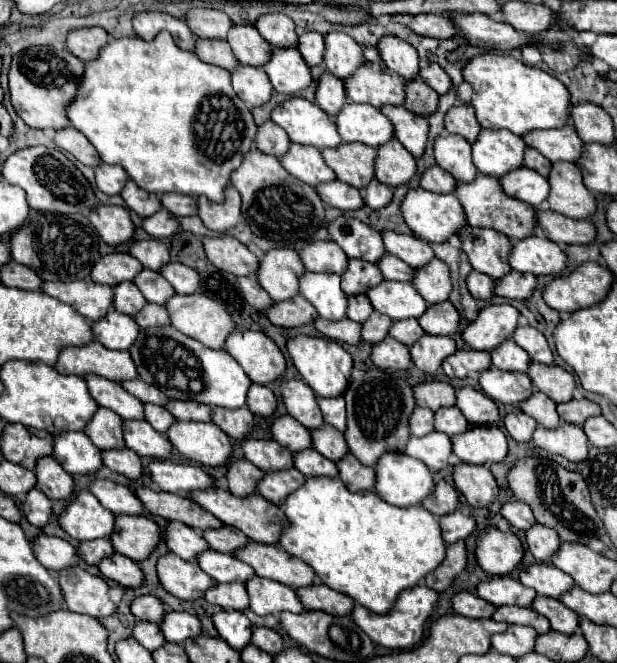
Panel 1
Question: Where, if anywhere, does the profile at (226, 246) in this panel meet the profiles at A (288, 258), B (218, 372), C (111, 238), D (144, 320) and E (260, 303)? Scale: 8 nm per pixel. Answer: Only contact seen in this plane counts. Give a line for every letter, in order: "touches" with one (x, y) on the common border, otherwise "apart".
A: touches (257, 268)
B: apart
C: apart
D: apart
E: touches (245, 275)

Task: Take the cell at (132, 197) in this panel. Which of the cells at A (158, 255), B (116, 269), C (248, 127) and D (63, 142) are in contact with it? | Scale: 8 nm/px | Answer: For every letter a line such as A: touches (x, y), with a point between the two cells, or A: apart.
A: apart
B: apart
C: touches (142, 188)
D: apart

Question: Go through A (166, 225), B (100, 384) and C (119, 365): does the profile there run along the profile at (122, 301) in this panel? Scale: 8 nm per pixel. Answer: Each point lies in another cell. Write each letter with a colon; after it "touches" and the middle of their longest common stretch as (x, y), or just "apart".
A: apart
B: apart
C: apart

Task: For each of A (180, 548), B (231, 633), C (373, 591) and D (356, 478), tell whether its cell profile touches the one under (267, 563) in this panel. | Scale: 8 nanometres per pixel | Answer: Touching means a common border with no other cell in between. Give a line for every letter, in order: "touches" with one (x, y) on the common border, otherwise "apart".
A: apart
B: apart
C: touches (301, 560)
D: apart

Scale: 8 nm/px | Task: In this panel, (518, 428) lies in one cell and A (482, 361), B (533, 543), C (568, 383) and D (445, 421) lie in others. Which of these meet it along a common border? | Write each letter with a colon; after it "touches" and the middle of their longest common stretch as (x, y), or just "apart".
A: apart
B: apart
C: apart
D: apart

